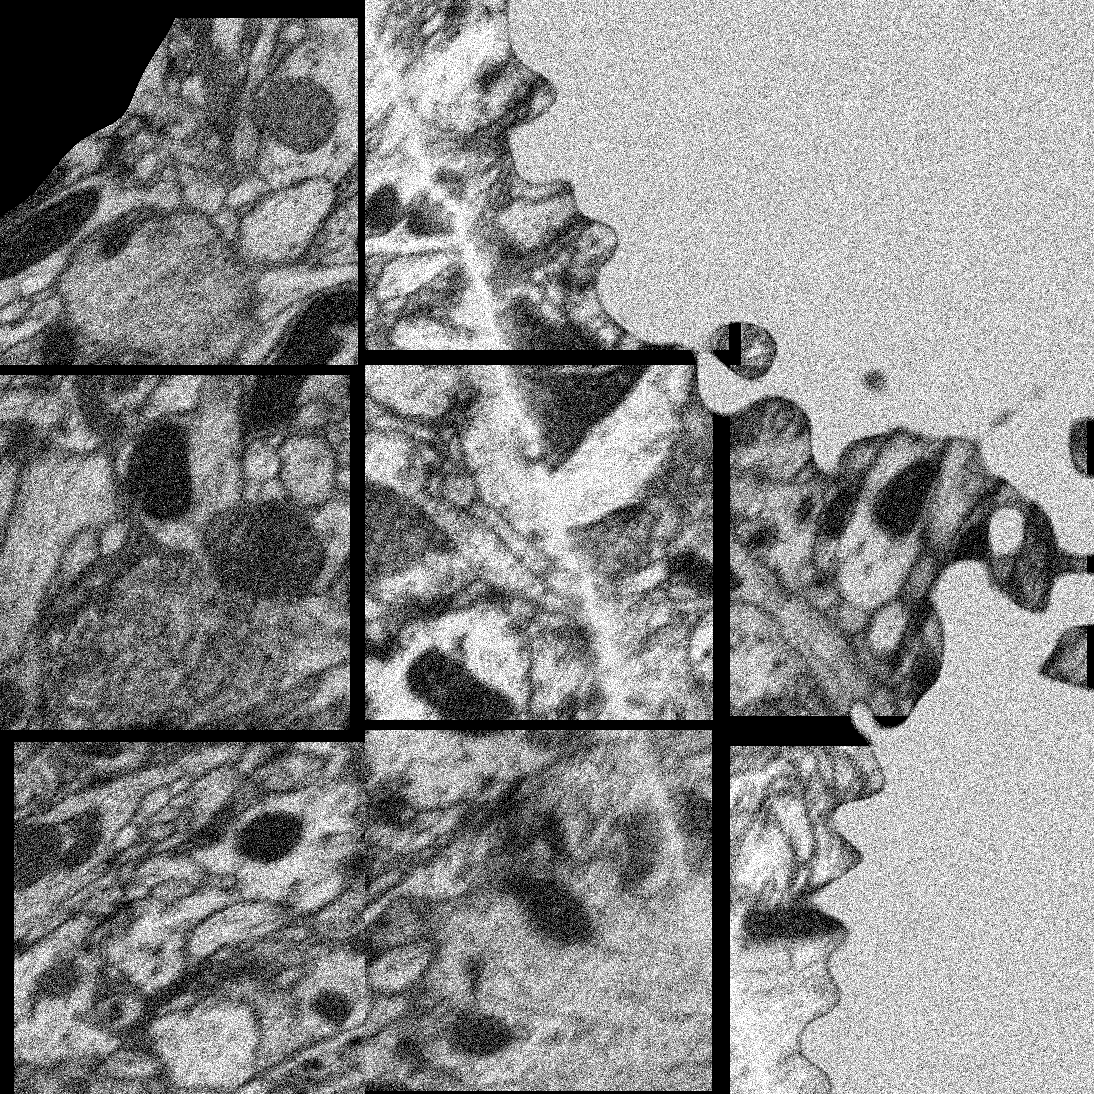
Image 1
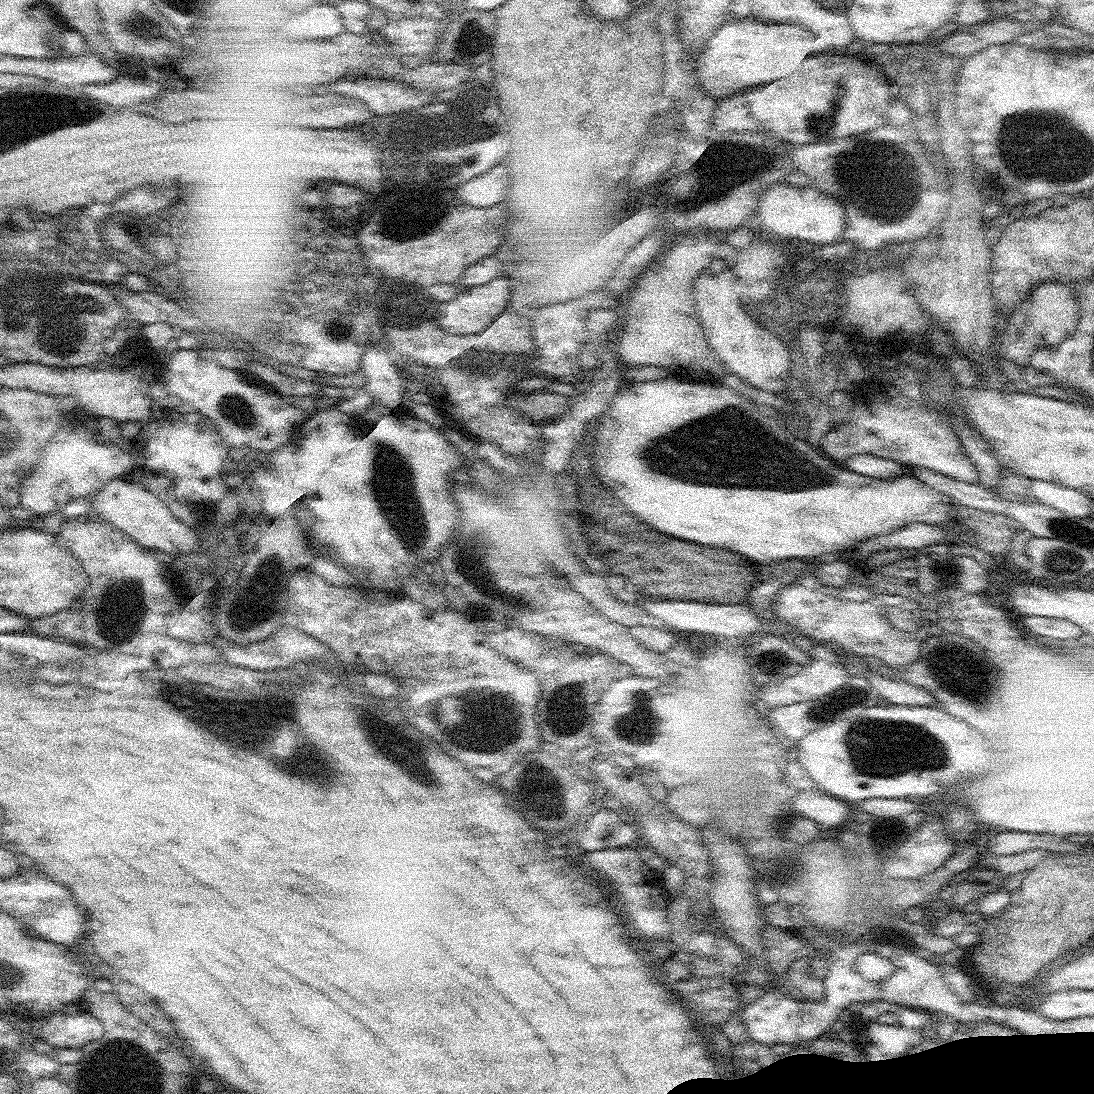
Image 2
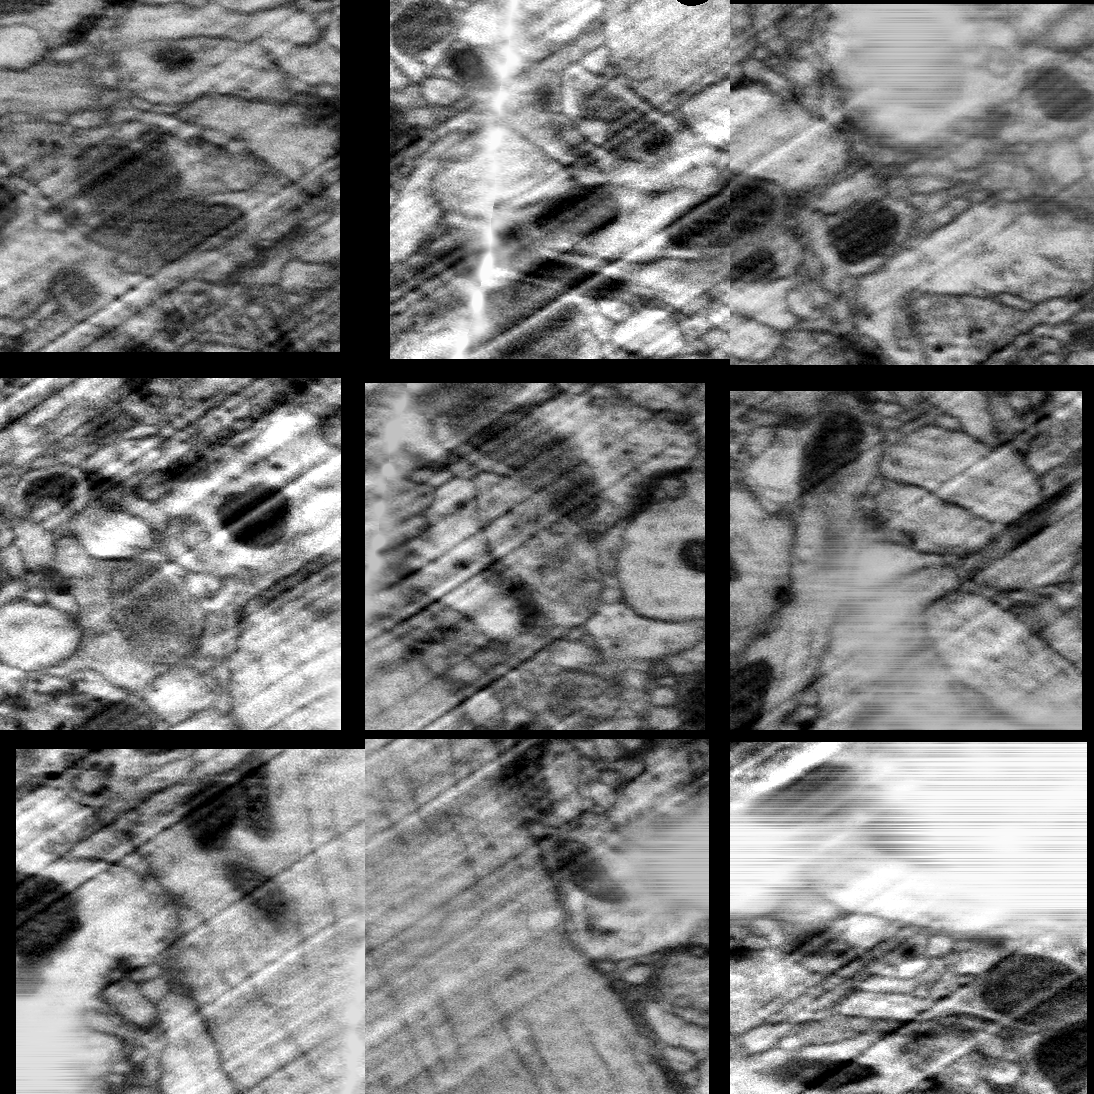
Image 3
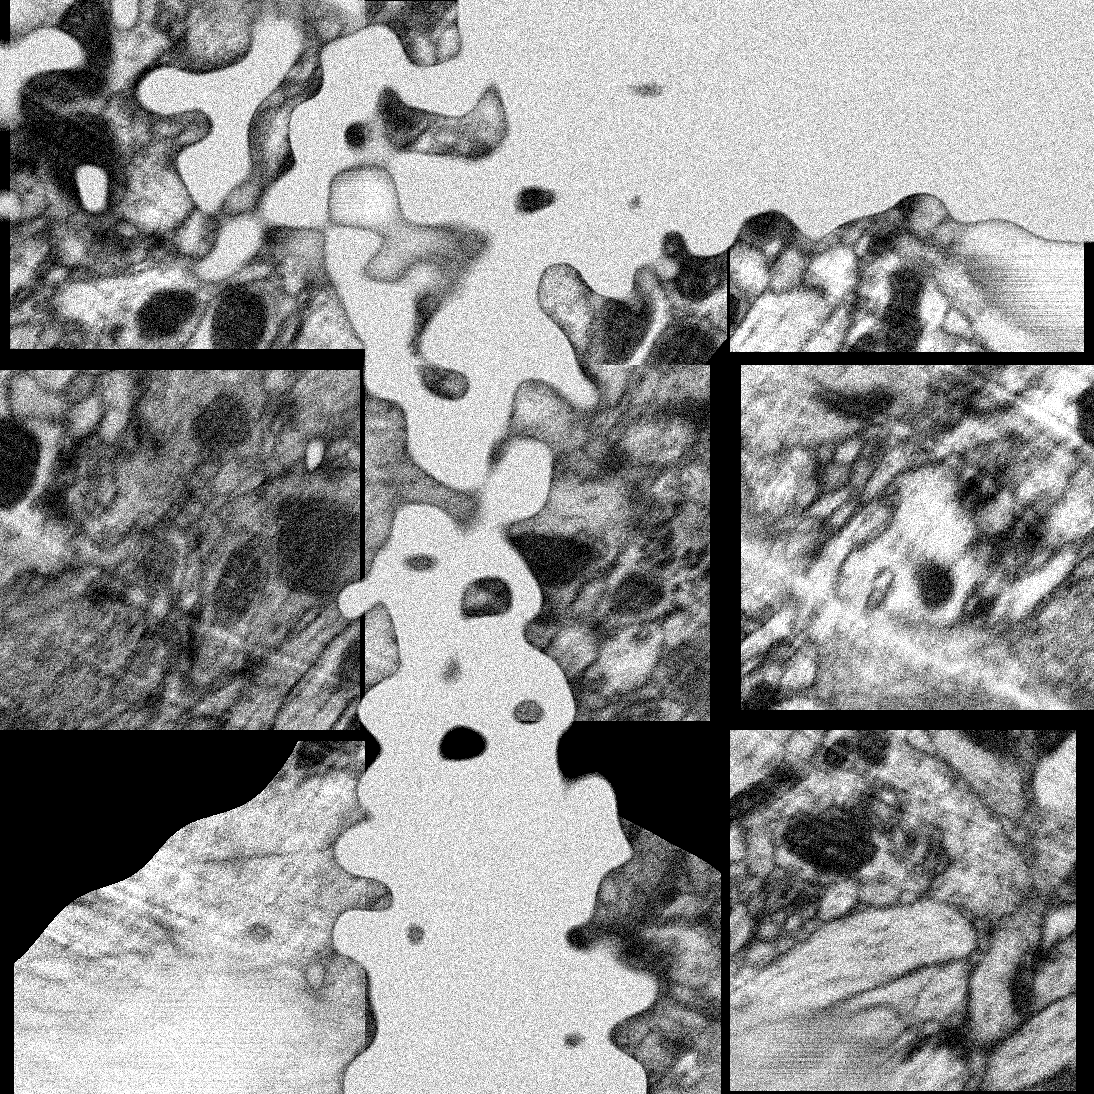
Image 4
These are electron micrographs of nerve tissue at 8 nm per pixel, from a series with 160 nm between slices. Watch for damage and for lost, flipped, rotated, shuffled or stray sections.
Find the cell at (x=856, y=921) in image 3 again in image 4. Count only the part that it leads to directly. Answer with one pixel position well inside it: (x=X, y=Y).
(x=745, y=266)

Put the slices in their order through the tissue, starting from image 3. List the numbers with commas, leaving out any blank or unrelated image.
3, 4, 1, 2

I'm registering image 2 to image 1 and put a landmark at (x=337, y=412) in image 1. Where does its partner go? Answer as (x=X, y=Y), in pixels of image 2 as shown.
(x=592, y=275)

